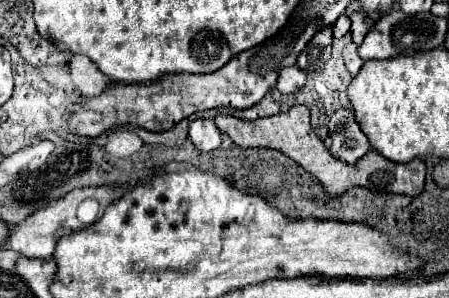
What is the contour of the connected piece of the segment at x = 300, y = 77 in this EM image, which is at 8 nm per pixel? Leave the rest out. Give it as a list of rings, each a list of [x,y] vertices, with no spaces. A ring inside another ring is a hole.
[[[294,65],[294,67],[282,69],[282,73],[280,73],[280,77],[278,77],[276,89],[278,89],[280,93],[288,95],[288,93],[294,93],[294,91],[298,91],[300,87],[304,87],[304,83],[306,83],[306,71],[302,71],[302,69],[298,69],[298,67]]]

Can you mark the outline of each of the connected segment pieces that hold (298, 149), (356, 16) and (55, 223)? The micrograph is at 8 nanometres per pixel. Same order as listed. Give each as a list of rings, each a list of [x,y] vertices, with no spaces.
[[[296,105],[286,113],[278,113],[278,115],[272,115],[266,119],[256,119],[256,121],[242,121],[232,115],[216,115],[214,123],[238,147],[266,147],[266,149],[282,151],[284,155],[294,159],[300,167],[304,167],[310,175],[314,175],[330,197],[338,197],[344,191],[348,191],[350,187],[366,187],[366,189],[378,191],[378,193],[400,193],[400,195],[410,195],[410,197],[420,195],[424,189],[426,167],[422,161],[394,163],[394,161],[388,161],[386,157],[382,157],[374,149],[366,157],[362,157],[356,165],[346,165],[344,161],[338,161],[336,157],[332,157],[330,151],[316,137],[314,129],[310,125],[310,113],[304,105]]]
[[[362,11],[352,13],[350,21],[352,21],[352,29],[350,29],[350,33],[352,33],[352,41],[354,41],[356,45],[360,45],[360,43],[364,41],[366,33],[372,29],[374,21],[372,21],[366,13],[362,13]]]
[[[126,185],[114,189],[114,187],[98,187],[98,189],[74,189],[74,193],[68,193],[66,197],[50,203],[48,207],[32,213],[30,217],[26,217],[22,223],[14,225],[8,233],[8,239],[2,243],[2,249],[12,249],[16,253],[20,253],[22,257],[28,257],[28,259],[50,259],[52,253],[54,253],[54,247],[58,243],[60,237],[64,237],[66,233],[72,233],[74,229],[80,229],[82,223],[80,219],[76,217],[76,211],[78,211],[78,205],[88,199],[88,197],[108,197],[108,203],[114,199],[114,195],[118,197],[118,193],[124,193],[126,191]]]

